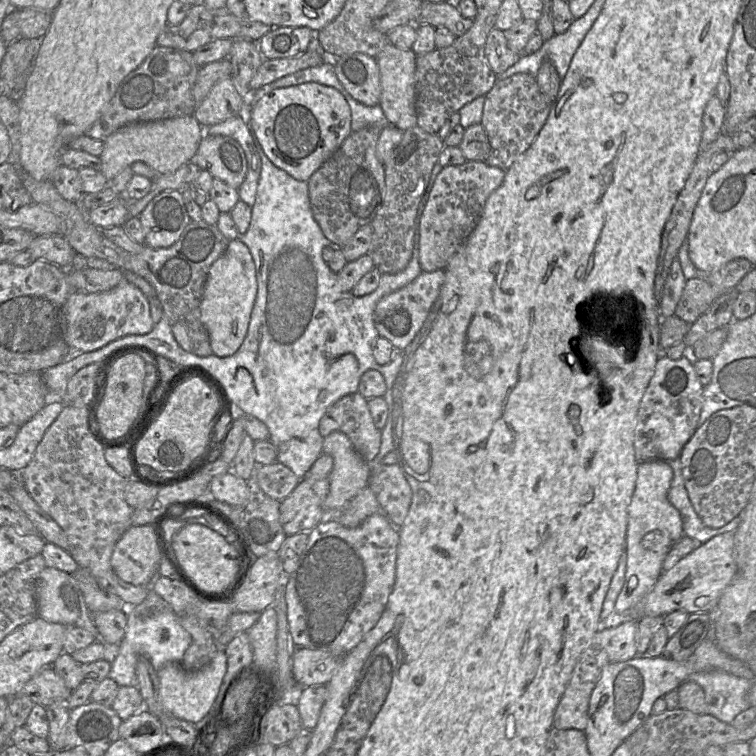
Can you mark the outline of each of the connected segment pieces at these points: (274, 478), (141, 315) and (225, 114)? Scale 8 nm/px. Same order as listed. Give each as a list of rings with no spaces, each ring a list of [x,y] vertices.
[[[279,462],[263,466],[256,464],[255,477],[263,492],[277,501],[288,497],[300,481],[289,468]]]
[[[127,280],[108,291],[72,291],[65,304],[65,318],[65,341],[72,351],[91,352],[121,337],[144,335],[154,328],[148,299],[137,286]]]
[[[231,77],[219,81],[197,105],[194,115],[203,128],[238,116],[244,99],[238,93]]]

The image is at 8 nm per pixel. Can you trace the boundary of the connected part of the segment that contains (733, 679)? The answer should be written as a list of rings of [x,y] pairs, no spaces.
[[[712,670],[694,673],[686,681],[702,687],[708,703],[707,714],[722,722],[730,724],[740,712],[751,707],[748,692],[755,680],[739,678],[723,670]]]

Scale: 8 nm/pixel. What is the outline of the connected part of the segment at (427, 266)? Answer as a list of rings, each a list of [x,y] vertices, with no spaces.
[[[466,161],[460,165],[444,166],[440,171],[425,204],[419,225],[419,263],[421,271],[443,269],[450,258],[465,243],[476,227],[489,195],[503,182],[505,170],[490,166],[484,161]]]

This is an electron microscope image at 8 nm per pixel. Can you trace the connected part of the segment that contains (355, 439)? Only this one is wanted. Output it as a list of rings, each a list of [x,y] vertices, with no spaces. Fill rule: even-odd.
[[[358,392],[336,401],[321,418],[321,436],[325,438],[334,431],[347,435],[355,451],[369,464],[379,453],[382,430],[373,422],[367,399]]]

